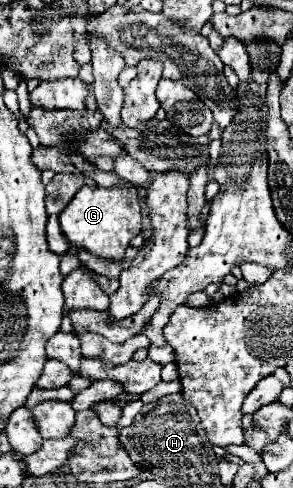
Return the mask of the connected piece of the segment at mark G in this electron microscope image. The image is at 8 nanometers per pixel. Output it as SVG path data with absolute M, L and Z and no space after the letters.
M82 186L70 200L70 204L60 212L58 220L70 248L86 250L92 256L118 262L124 258L124 250L128 248L130 240L138 236L142 230L138 192L136 188L120 188L120 186L112 188Z

